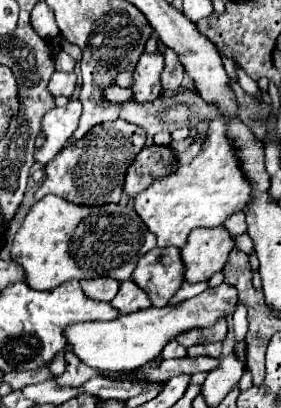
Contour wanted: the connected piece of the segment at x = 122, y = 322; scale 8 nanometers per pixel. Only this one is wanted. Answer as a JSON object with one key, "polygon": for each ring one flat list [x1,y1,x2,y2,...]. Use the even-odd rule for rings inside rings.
{"polygon":[[220,283,218,287,210,287,204,293,180,303,180,305,166,305,166,307,150,307,150,309,140,309,136,313,130,315,122,315,118,319,112,321,88,321,88,323,76,323,70,325,66,329,66,339,72,345,72,351,90,367,102,369,102,371,134,371,146,363,150,363,152,359,156,359,164,345,168,343,168,339,176,339,180,333,186,333,190,329,202,329,202,327,210,327,214,325,220,317,230,317,238,307,238,293,234,285,228,283]]}

